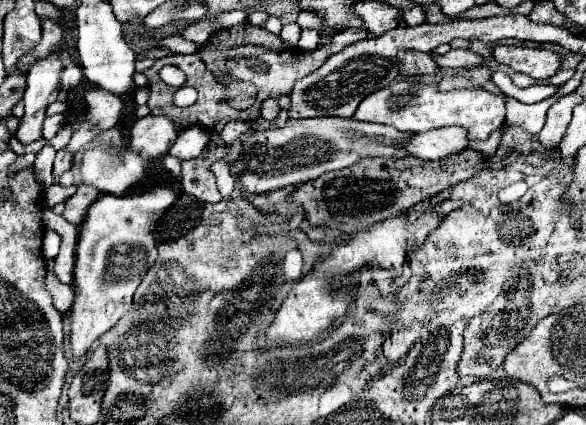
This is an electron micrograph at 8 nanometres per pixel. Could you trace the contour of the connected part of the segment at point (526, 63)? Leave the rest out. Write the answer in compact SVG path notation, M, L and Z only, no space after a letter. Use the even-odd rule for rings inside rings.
M497 45L493 49L493 57L515 71L523 71L531 75L539 83L551 79L561 69L561 61L563 61L563 57L551 49L521 47L521 45L519 47Z

